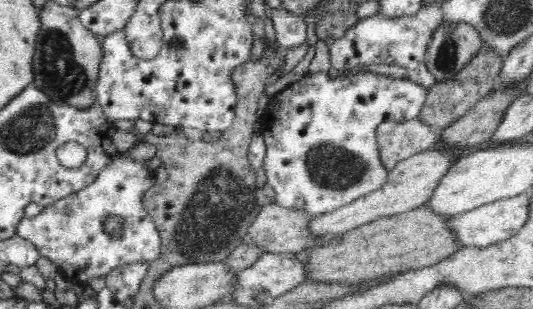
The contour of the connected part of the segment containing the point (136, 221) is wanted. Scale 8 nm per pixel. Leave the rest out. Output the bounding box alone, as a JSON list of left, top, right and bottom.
[16,153,162,291]

